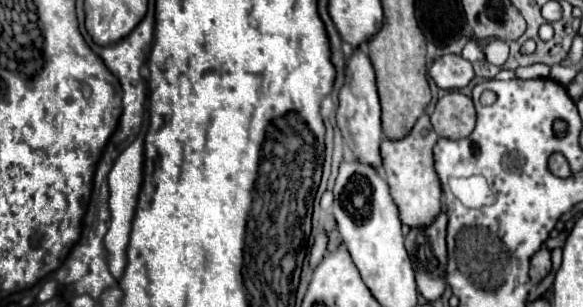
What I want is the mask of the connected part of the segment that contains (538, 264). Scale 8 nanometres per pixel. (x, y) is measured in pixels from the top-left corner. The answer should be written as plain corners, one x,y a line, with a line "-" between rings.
540,247
530,259
530,279
534,285
538,285
548,273
550,273
550,249

